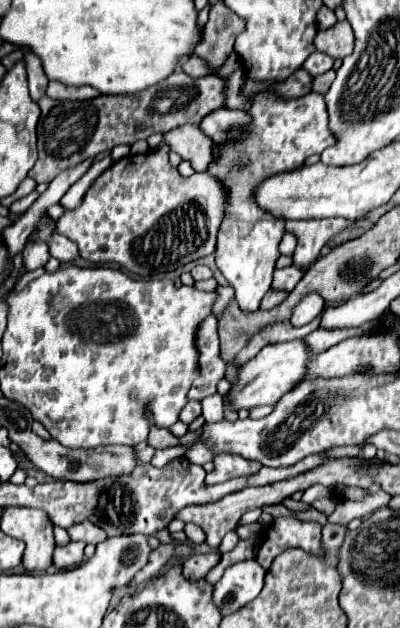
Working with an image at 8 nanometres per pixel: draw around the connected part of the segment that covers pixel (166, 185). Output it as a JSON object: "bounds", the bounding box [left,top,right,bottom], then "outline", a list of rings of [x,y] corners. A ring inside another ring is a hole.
{"bounds":[57,144,229,276],"outline":[[[163,144],[155,152],[121,158],[93,182],[79,208],[65,212],[57,220],[57,232],[77,244],[83,260],[117,262],[137,276],[153,276],[171,272],[215,252],[217,232],[221,220],[225,218],[229,192],[225,190],[223,182],[211,174],[193,174],[191,178],[183,178],[169,164],[167,154],[169,146]]]}

